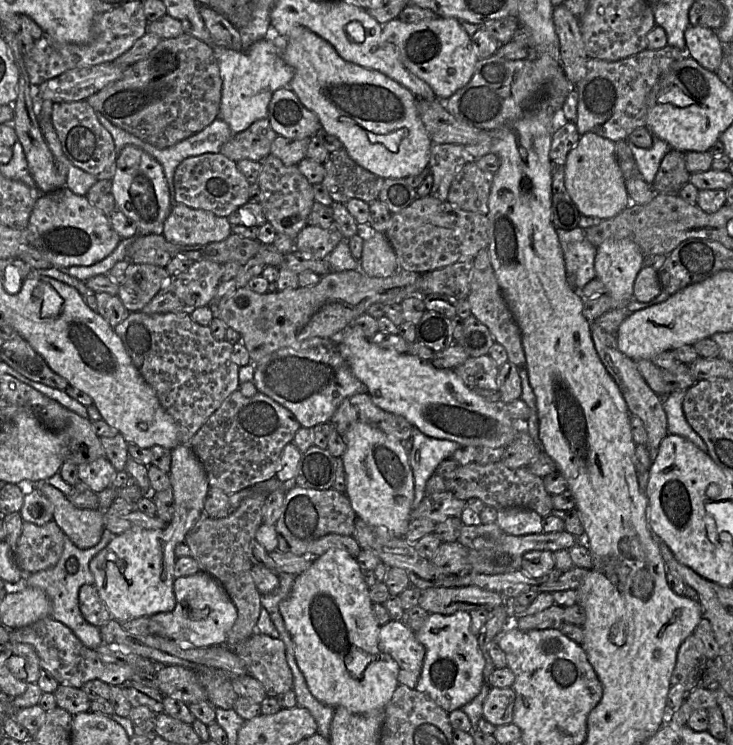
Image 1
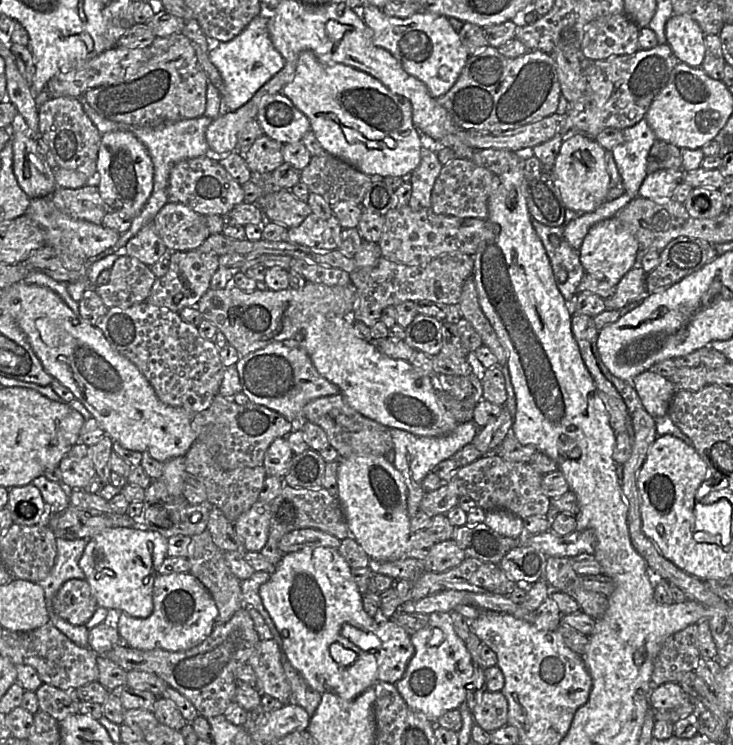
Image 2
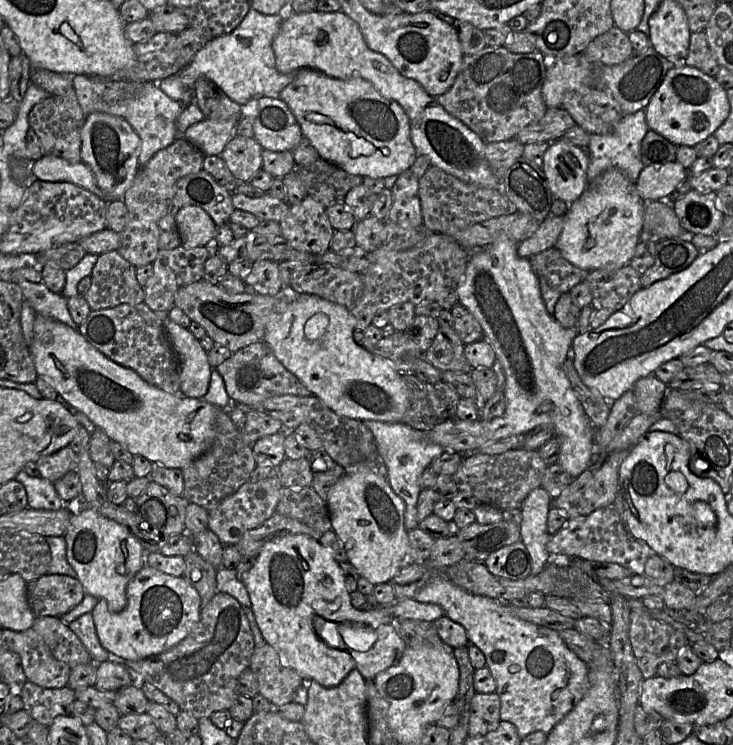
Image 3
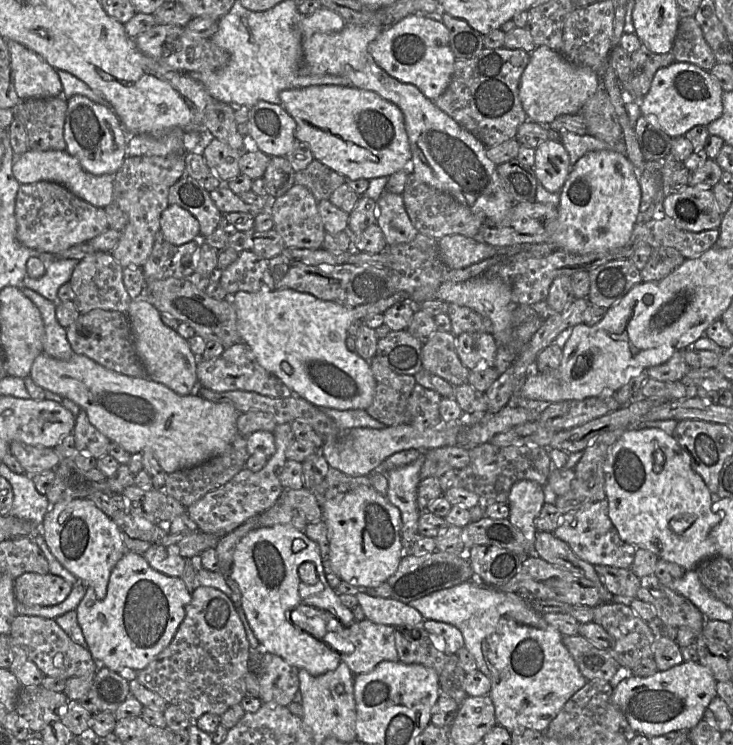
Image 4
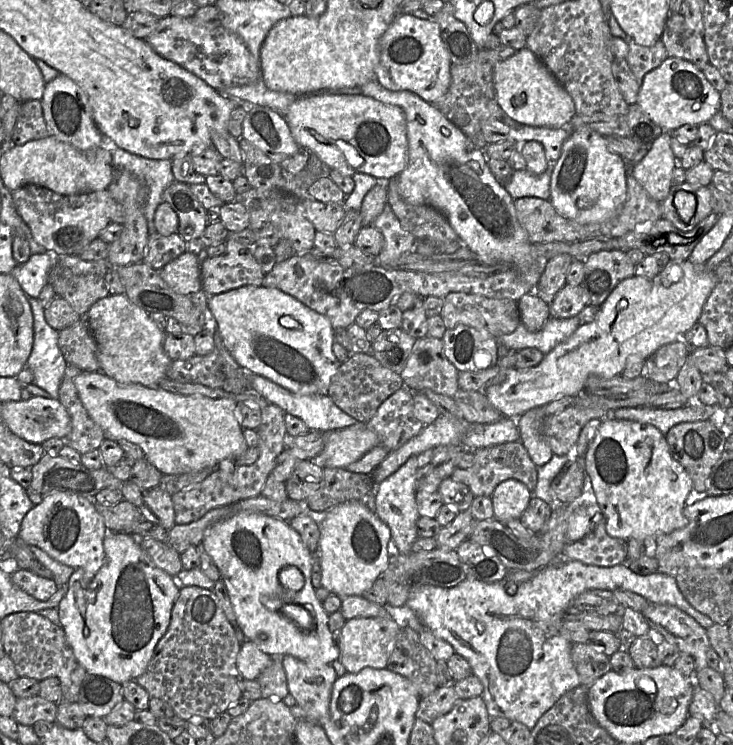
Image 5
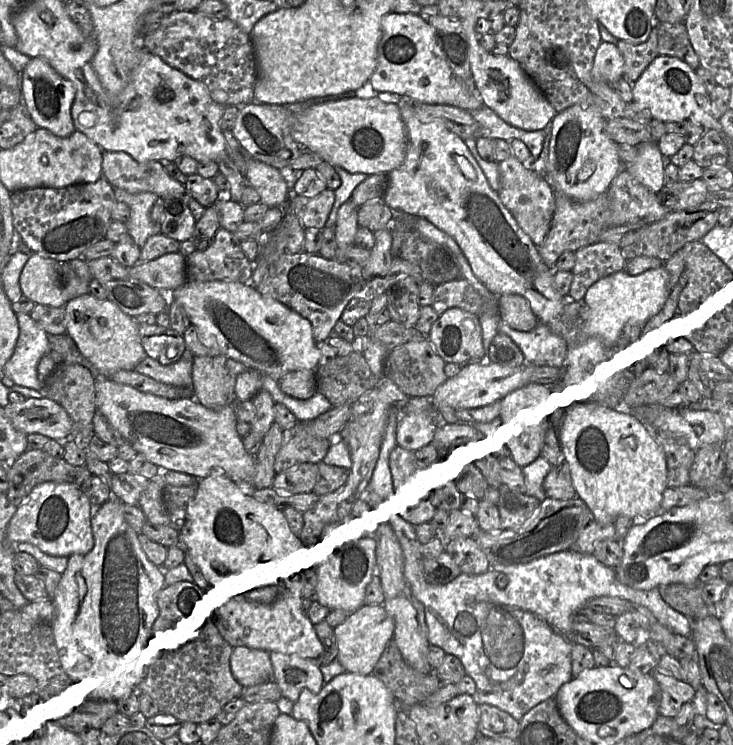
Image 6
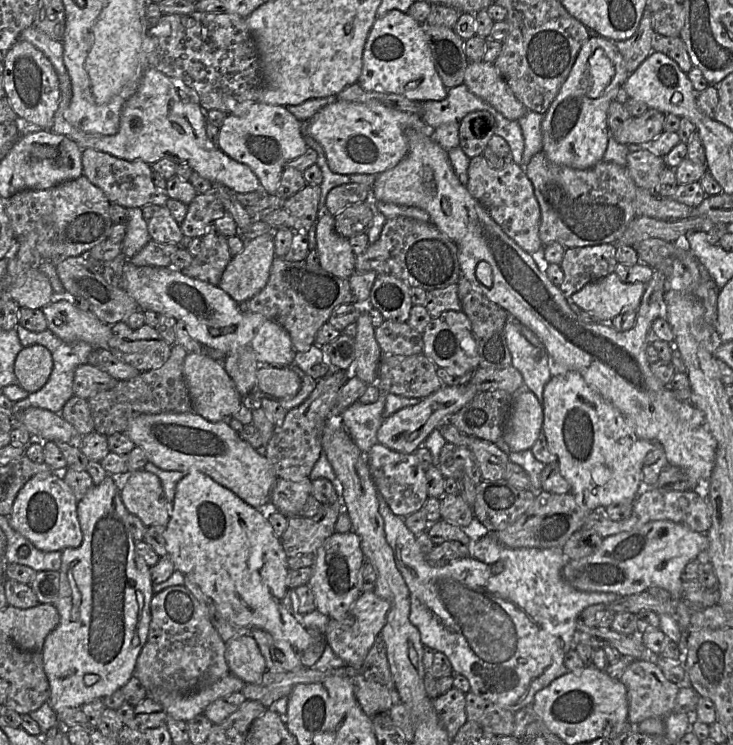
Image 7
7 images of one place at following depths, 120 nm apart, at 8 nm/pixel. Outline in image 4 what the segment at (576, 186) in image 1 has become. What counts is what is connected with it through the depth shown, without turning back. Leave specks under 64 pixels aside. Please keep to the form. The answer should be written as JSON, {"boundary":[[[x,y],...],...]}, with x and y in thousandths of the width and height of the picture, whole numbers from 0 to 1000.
{"boundary":[[[745,189],[730,199],[727,231],[750,258],[764,258],[780,223],[776,207],[764,189]]]}

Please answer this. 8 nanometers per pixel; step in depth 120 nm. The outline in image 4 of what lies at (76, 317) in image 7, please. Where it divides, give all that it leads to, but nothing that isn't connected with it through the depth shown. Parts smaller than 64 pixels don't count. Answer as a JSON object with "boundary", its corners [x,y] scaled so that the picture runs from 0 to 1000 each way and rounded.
{"boundary":[[[198,400],[180,401],[172,423],[176,428],[184,471],[198,493],[201,506],[228,518],[244,530],[270,529],[273,515],[269,507],[269,487],[276,481],[263,475],[256,458],[240,443],[226,438],[220,430],[220,420]]]}

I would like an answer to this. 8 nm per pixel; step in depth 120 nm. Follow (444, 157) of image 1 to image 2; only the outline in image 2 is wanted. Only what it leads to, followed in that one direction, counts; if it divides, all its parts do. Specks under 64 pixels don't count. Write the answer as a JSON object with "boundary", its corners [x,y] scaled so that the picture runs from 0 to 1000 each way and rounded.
{"boundary":[[[576,196],[574,216],[558,236],[562,258],[557,277],[565,283],[585,281],[588,260],[596,238],[603,228],[593,196]]]}

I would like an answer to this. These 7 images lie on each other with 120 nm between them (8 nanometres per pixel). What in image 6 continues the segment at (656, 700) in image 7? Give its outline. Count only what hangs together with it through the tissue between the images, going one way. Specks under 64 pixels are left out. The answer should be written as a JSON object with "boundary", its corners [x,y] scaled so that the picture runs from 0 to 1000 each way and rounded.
{"boundary":[[[899,895],[889,902],[899,922],[898,956],[903,961],[922,962],[929,949],[948,934],[948,923],[936,914],[910,906]]]}

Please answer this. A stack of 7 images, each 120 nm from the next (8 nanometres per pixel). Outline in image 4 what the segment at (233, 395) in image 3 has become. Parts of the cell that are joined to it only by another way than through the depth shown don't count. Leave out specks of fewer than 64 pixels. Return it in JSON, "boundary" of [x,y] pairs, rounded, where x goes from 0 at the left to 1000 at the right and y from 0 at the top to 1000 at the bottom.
{"boundary":[[[332,459],[322,460],[289,482],[271,482],[269,487],[269,507],[273,519],[285,521],[295,526],[307,525],[345,525],[371,533],[396,533],[398,523],[381,507],[362,497],[349,483],[341,466]]]}

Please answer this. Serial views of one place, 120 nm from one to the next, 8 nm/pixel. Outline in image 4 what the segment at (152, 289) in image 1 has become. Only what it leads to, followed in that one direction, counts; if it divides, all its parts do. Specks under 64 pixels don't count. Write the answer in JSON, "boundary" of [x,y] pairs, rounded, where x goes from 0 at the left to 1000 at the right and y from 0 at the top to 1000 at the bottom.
{"boundary":[[[131,338],[106,352],[95,376],[91,379],[100,391],[98,405],[109,421],[128,415],[162,417],[172,420],[180,400],[168,380],[169,360],[157,349],[151,340]]]}

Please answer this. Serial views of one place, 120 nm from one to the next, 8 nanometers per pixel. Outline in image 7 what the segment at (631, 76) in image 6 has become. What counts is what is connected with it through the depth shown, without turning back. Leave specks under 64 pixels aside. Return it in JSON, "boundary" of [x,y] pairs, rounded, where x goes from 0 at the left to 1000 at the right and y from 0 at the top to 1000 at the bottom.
{"boundary":[[[883,7],[865,47],[858,52],[838,56],[858,98],[866,95],[891,68],[889,51],[892,44],[891,26]]]}

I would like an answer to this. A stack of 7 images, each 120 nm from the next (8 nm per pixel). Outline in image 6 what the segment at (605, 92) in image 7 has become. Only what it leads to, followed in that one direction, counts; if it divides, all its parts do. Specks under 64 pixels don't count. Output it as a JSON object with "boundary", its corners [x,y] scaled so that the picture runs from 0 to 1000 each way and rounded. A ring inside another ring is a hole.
{"boundary":[[[821,55],[812,71],[806,101],[832,114],[851,103],[851,79],[839,59]],[[782,141],[761,150],[749,169],[745,239],[757,256],[790,271],[805,270],[827,258],[851,224],[842,205],[842,192],[825,176],[825,160],[813,146]]]}

